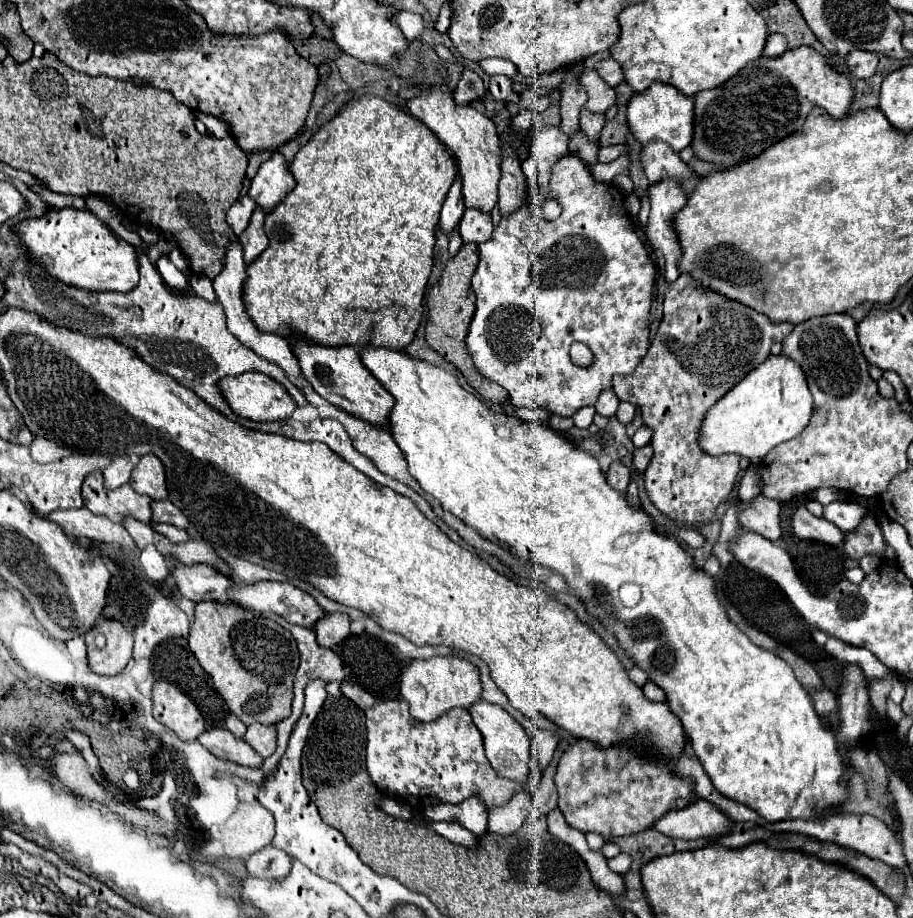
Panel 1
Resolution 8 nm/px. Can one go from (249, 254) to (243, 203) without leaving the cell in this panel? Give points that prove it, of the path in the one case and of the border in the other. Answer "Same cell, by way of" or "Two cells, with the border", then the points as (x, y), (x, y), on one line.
Two cells, with the border (238, 236), (241, 235), (241, 233), (243, 233), (245, 229), (247, 229), (252, 214), (255, 212), (255, 209), (258, 206)

